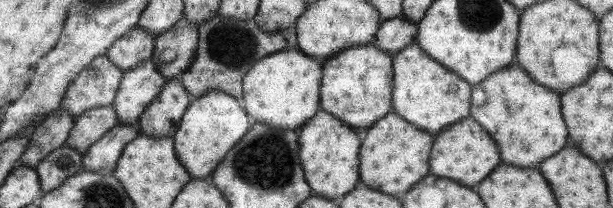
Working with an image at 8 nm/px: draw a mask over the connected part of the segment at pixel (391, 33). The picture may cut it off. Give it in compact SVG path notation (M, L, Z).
M402 16L379 21L371 42L380 51L394 56L402 47L415 42L416 24Z

